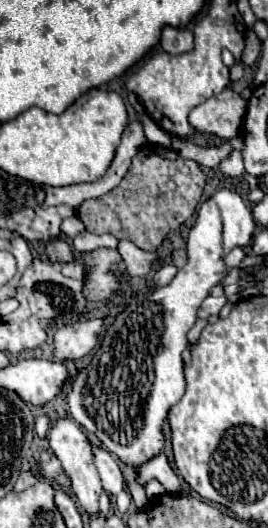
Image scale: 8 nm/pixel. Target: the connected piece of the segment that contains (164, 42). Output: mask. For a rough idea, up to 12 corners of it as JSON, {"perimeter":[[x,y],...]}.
{"perimeter":[[164,28],[160,46],[178,56],[190,52],[194,36],[188,28]]}

